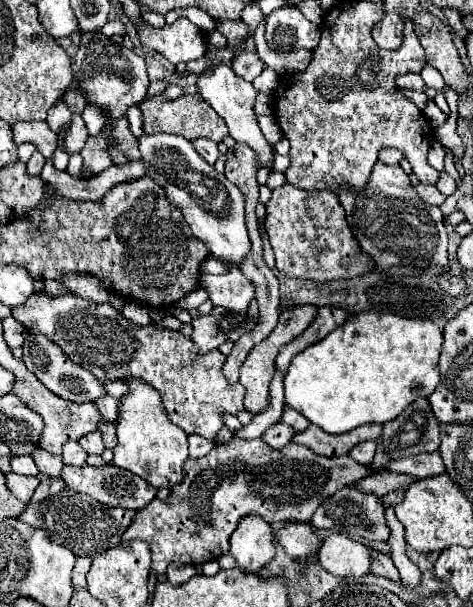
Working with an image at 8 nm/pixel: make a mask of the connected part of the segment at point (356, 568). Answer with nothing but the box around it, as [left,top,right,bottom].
[317,532,371,578]

